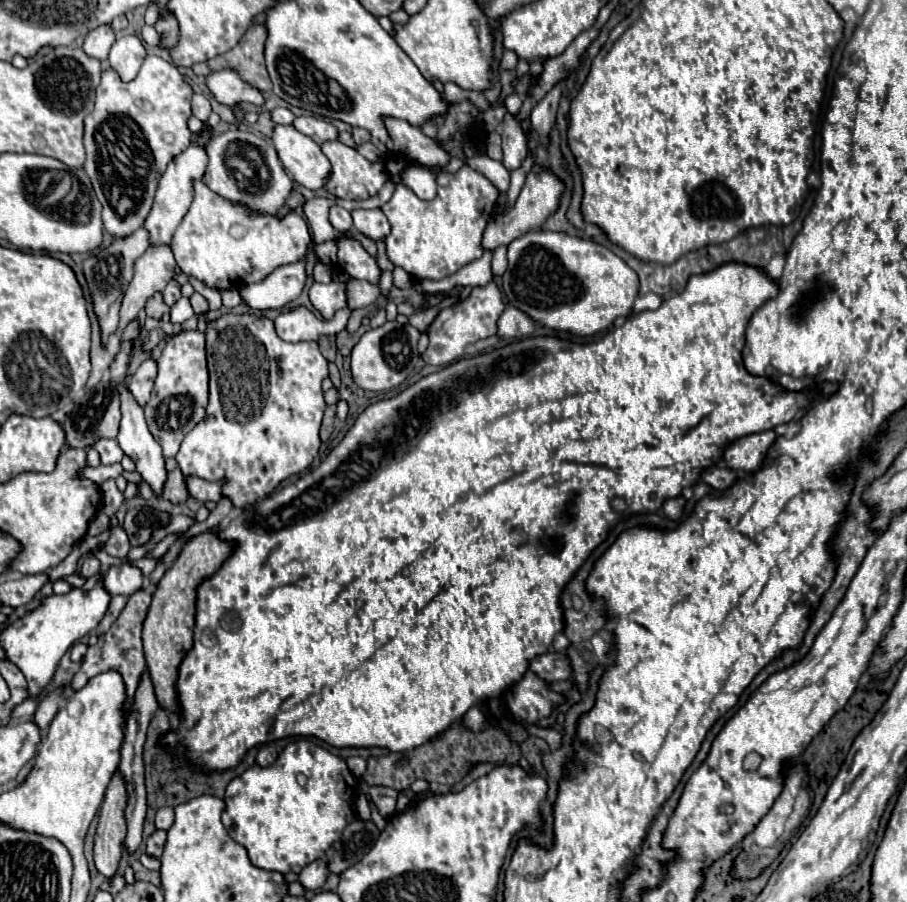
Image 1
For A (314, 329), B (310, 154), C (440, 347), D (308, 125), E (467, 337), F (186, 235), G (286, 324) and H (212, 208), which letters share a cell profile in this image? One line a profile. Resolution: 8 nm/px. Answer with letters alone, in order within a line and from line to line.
A G
B
C E
D
F H

